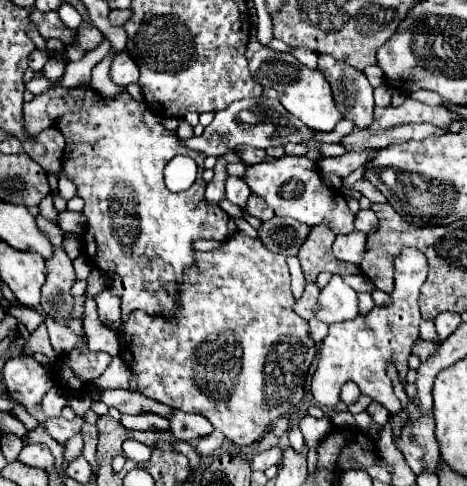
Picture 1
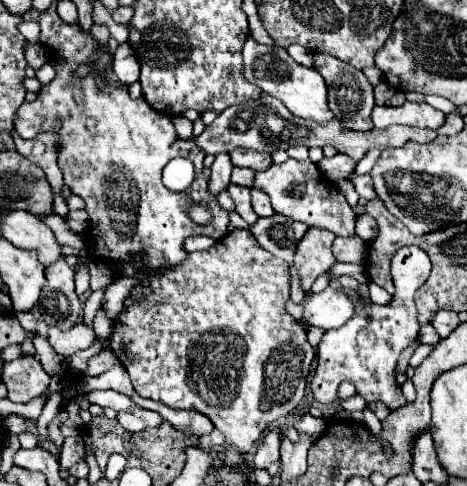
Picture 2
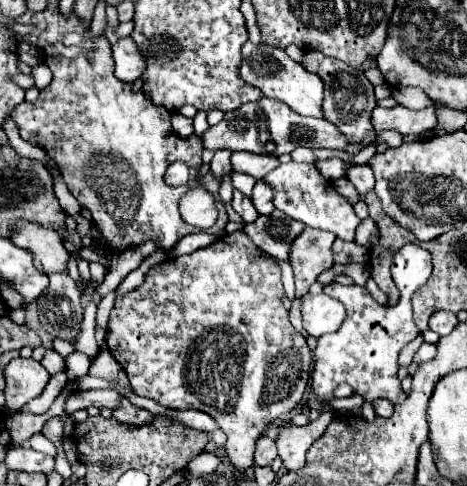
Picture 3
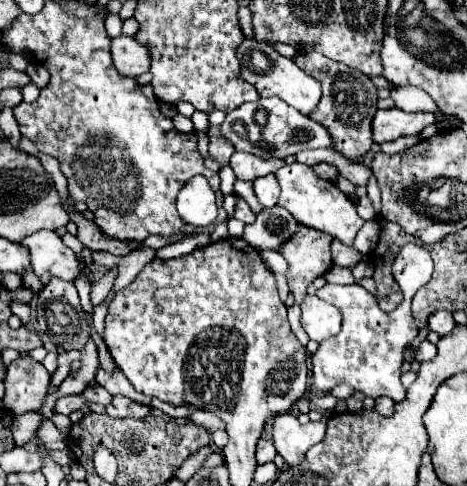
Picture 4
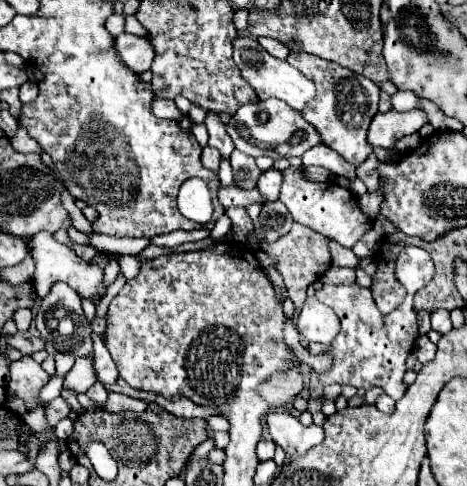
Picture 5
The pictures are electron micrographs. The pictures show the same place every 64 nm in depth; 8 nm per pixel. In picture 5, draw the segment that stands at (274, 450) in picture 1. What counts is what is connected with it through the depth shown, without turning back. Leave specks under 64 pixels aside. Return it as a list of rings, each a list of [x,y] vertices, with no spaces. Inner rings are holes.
[[[260,440],[258,442],[258,458],[264,462],[264,460],[272,460],[274,458],[274,448],[276,444],[272,440]]]

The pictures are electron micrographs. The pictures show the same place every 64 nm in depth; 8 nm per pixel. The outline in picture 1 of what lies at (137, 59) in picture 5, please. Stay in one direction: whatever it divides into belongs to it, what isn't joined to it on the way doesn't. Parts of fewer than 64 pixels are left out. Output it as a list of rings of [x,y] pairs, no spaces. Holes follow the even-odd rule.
[[[122,50],[120,54],[116,54],[116,58],[112,60],[110,76],[122,88],[126,88],[128,84],[138,82],[138,76],[140,76],[138,74],[138,66],[136,66],[136,62],[132,60],[132,56],[126,50]]]

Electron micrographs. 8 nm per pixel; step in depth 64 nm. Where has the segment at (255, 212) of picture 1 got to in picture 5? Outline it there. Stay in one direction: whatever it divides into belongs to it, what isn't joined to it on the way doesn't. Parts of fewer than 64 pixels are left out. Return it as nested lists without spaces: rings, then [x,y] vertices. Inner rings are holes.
[[[270,168],[266,170],[260,180],[258,180],[258,188],[260,192],[268,198],[268,200],[278,200],[278,192],[280,192],[280,186],[282,186],[282,172],[276,170],[276,168]]]

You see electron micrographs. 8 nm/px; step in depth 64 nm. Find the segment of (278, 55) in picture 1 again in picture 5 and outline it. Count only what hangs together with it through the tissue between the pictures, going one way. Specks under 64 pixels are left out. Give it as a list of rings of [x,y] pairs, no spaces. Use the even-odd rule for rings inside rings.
[[[244,36],[244,38],[234,38],[232,40],[232,48],[234,48],[234,62],[242,72],[242,78],[254,88],[258,100],[266,100],[266,98],[278,98],[282,102],[286,102],[290,108],[302,112],[304,104],[308,100],[312,100],[312,96],[316,94],[316,86],[312,84],[312,80],[308,80],[304,74],[296,72],[296,68],[292,68],[290,64],[286,64],[286,60],[278,60],[274,56],[270,56],[256,38],[252,36]]]

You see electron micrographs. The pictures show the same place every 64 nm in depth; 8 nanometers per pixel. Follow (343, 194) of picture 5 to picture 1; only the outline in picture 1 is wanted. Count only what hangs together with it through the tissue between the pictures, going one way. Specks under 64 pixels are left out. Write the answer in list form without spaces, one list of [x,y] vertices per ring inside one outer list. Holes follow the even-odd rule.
[[[284,156],[274,162],[248,166],[246,182],[250,190],[262,196],[278,216],[290,216],[308,226],[324,224],[332,228],[334,234],[350,234],[354,230],[354,214],[350,212],[346,198],[340,190],[332,190],[322,182],[318,166],[306,156]]]

